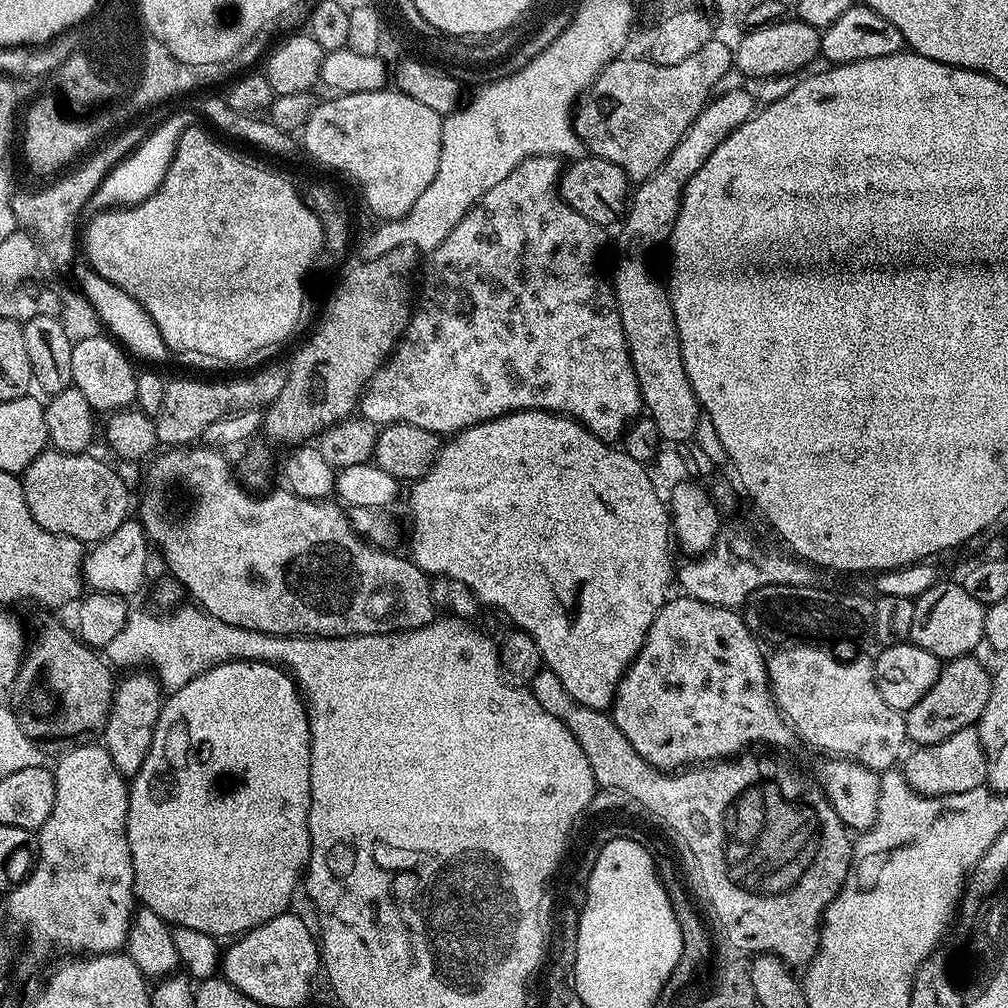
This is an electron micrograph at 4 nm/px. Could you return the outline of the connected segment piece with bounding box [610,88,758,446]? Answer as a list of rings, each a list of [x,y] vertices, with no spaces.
[[[732,88],[729,92],[723,92],[713,95],[712,99],[708,101],[708,105],[702,110],[702,114],[698,114],[698,118],[694,118],[690,130],[686,130],[686,134],[682,134],[682,142],[678,142],[678,146],[674,146],[670,158],[666,158],[666,162],[662,162],[659,170],[649,180],[639,181],[635,185],[623,224],[625,223],[626,231],[632,232],[632,244],[636,248],[630,249],[628,256],[622,257],[617,262],[616,269],[613,270],[612,276],[610,275],[612,292],[616,295],[618,314],[622,318],[622,330],[628,343],[628,353],[632,359],[634,374],[638,378],[643,407],[652,415],[649,416],[650,422],[657,427],[659,439],[664,442],[672,440],[668,442],[676,446],[682,445],[683,440],[691,441],[695,437],[702,409],[690,386],[686,366],[682,362],[678,326],[674,322],[674,310],[668,297],[668,289],[661,281],[660,284],[656,281],[656,276],[652,273],[644,252],[658,247],[663,240],[665,243],[671,237],[672,227],[678,218],[680,199],[684,197],[684,188],[690,182],[690,178],[694,178],[694,174],[698,174],[698,170],[702,170],[702,162],[706,162],[706,158],[710,158],[710,154],[714,154],[714,150],[718,150],[718,146],[722,146],[722,142],[726,142],[726,138],[730,138],[732,131],[738,126],[742,126],[757,111],[758,103],[756,104],[755,98],[746,89]]]

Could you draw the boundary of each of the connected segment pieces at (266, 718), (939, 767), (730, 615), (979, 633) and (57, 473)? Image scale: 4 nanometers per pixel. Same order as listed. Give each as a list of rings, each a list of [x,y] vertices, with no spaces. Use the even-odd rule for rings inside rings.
[[[235,660],[229,664],[219,664],[210,670],[206,670],[201,676],[196,676],[186,686],[182,686],[177,692],[171,693],[163,701],[160,709],[160,717],[154,730],[154,742],[150,742],[150,754],[142,762],[136,776],[131,777],[128,790],[128,841],[130,842],[130,858],[134,866],[134,886],[136,887],[136,899],[143,907],[154,910],[170,926],[190,927],[192,930],[200,930],[215,938],[236,938],[248,931],[250,928],[257,928],[265,924],[270,918],[278,918],[278,914],[289,911],[292,895],[301,883],[308,867],[308,855],[312,849],[310,842],[310,830],[308,829],[308,815],[310,814],[310,726],[308,725],[308,710],[302,693],[293,677],[283,667],[272,662],[263,660]]]
[[[975,727],[958,730],[937,744],[922,744],[909,751],[902,764],[908,784],[922,796],[949,796],[981,787],[988,778],[988,759],[982,750],[979,731]]]
[[[683,594],[677,595],[677,600],[669,599],[660,608],[660,613],[654,618],[650,630],[644,639],[642,650],[634,658],[634,662],[624,671],[624,677],[620,679],[620,685],[616,688],[616,697],[612,699],[610,715],[618,730],[626,734],[626,742],[638,750],[638,754],[646,762],[650,762],[655,768],[665,770],[683,770],[689,766],[700,766],[705,762],[724,762],[729,758],[735,758],[751,744],[773,744],[776,748],[784,748],[791,740],[794,733],[791,724],[785,720],[780,709],[776,706],[776,699],[772,697],[772,687],[768,685],[768,666],[765,653],[760,653],[762,644],[745,624],[743,615],[739,611],[714,606],[706,602],[698,602],[694,598]]]
[[[938,582],[914,601],[911,643],[917,644],[922,650],[930,650],[930,654],[937,656],[941,662],[975,653],[975,648],[984,640],[985,611],[986,605],[971,596],[963,583]]]
[[[46,450],[22,473],[22,483],[26,494],[26,506],[34,514],[34,522],[59,536],[69,536],[81,542],[104,540],[126,519],[124,513],[124,480],[108,464],[95,460],[92,454],[66,454]]]

